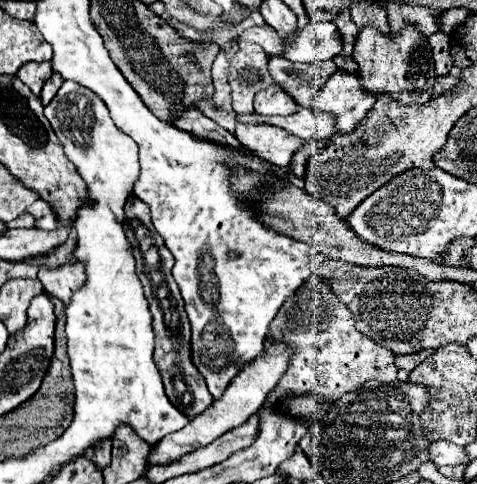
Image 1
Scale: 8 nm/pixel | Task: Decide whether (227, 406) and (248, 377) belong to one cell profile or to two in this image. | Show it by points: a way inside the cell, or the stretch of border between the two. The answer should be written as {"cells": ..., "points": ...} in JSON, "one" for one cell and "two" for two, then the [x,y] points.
{"cells":"one","points":[[239,392]]}

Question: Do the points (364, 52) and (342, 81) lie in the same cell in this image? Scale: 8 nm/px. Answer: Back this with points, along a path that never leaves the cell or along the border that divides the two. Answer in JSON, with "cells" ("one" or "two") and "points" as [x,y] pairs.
{"cells":"two","points":[[355,73],[358,76],[359,86],[361,87],[361,90],[363,92],[366,92],[366,95],[370,95],[371,98],[376,98]]}

